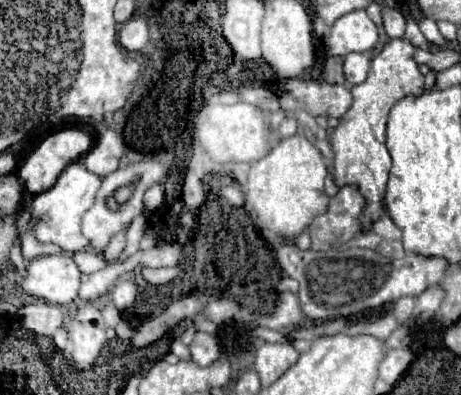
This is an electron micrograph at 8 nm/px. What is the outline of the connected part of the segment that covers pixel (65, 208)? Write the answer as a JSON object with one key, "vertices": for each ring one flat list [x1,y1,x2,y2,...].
{"vertices":[[72,162,56,180,50,190,36,194,30,202,30,214,34,218,34,238,40,244,58,244,62,250,78,252,88,248,88,240,80,234,80,222,84,212,94,204,94,196,100,188,100,178,90,174,80,162]]}

